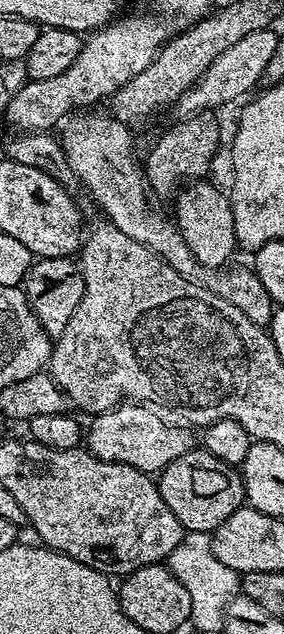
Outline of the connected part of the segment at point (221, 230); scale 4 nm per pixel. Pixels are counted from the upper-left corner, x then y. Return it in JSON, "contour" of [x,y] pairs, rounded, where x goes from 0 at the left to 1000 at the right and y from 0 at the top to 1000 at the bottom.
{"contour":[[[673,285],[651,290],[648,300],[627,304],[613,319],[606,344],[676,405],[690,405],[708,421],[792,423],[813,413],[806,409],[820,405],[824,396],[842,394],[806,306],[792,300],[764,301],[739,285]]]}

